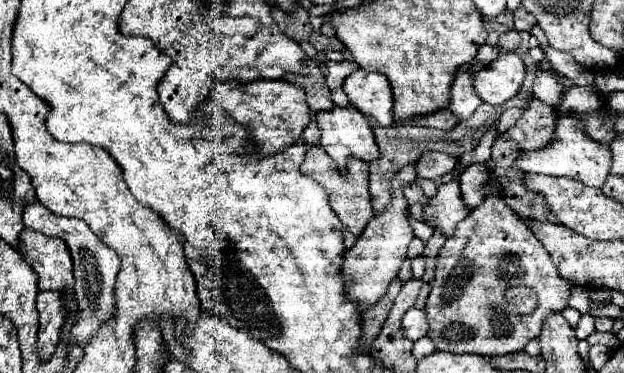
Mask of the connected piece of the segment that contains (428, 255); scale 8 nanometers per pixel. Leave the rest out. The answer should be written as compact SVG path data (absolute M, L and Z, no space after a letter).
M436 232L428 242L426 242L426 248L422 252L422 258L426 262L426 272L424 274L434 274L434 264L436 264L436 256L438 256L438 250L442 248L442 244L446 242L446 238Z

